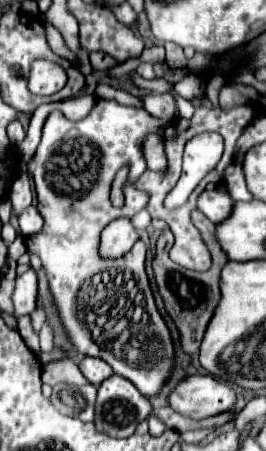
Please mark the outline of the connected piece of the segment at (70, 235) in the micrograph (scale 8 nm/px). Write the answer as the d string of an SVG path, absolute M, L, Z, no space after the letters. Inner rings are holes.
M108 99L96 101L92 111L76 123L64 117L60 111L52 111L44 123L36 155L28 163L28 173L34 179L38 211L44 217L44 227L40 233L24 237L26 249L40 257L48 273L50 291L60 311L60 319L76 351L104 359L114 369L114 373L130 379L146 397L160 391L166 377L170 375L170 363L162 359L162 363L154 363L154 367L148 369L130 367L130 363L118 359L112 351L108 351L122 349L122 345L130 341L130 335L136 333L136 341L144 343L144 349L150 357L156 357L152 355L152 351L160 347L158 343L166 347L166 339L170 339L168 327L156 311L154 299L150 295L150 285L144 271L146 247L142 243L136 243L134 249L124 257L104 263L98 257L98 245L100 233L110 221L118 217L132 219L148 203L148 195L138 191L134 183L146 171L142 141L150 133L174 135L174 125L150 115L144 109L124 107ZM126 163L130 163L132 167L132 185L128 185L128 199L124 207L114 209L110 205L110 185L116 171ZM122 271L130 271L136 283L134 279L130 279L130 275L122 275ZM148 317L154 335L158 335L158 343L154 341L150 327L146 327Z

